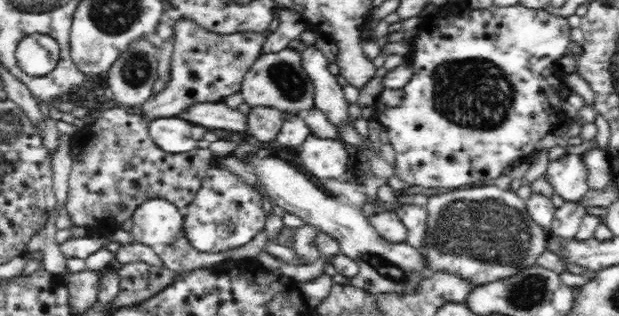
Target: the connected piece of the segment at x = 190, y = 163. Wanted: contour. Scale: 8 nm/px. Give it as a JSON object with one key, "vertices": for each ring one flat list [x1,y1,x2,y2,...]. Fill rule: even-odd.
{"vertices":[[115,103,99,111,92,124,80,127,72,143,72,173,63,211,73,225,97,226,106,233,118,228,148,198,168,198,184,209,215,158,210,149,197,146,184,153,165,152,150,136,144,115,127,112,125,106]]}

